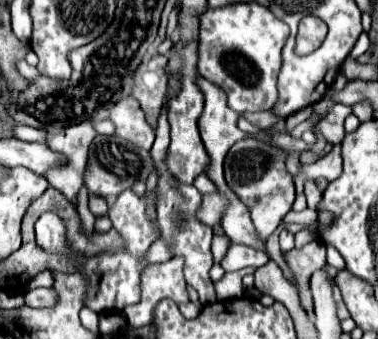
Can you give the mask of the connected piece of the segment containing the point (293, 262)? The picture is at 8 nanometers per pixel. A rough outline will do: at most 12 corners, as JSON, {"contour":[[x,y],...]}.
{"contour":[[323,243],[282,253],[295,273],[301,307],[313,313],[309,277],[326,264]]}

